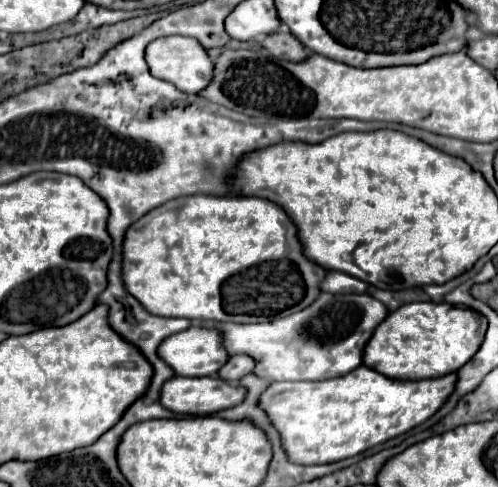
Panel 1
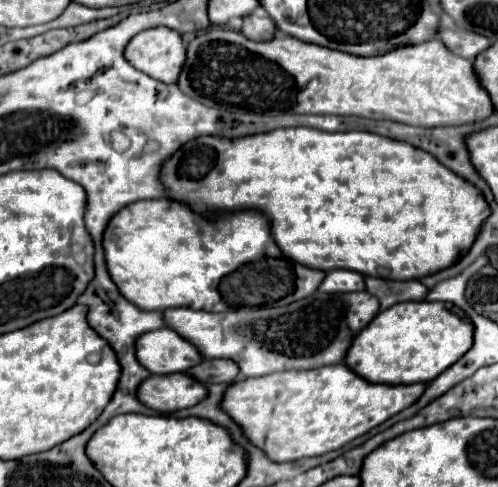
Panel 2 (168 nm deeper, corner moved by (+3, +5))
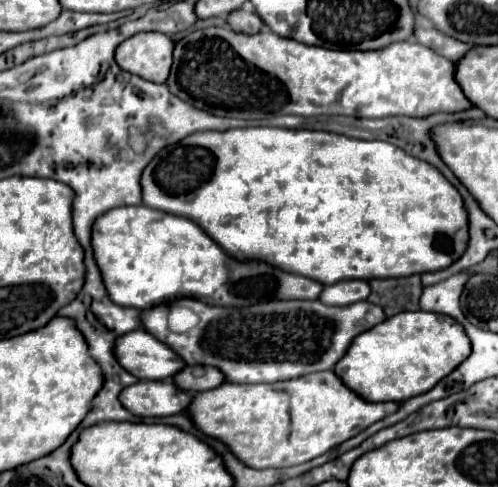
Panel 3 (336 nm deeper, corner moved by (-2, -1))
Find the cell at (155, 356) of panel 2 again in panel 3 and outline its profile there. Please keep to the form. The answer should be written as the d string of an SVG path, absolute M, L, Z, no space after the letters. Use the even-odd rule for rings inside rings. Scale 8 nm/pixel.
M132 330L124 338L116 338L116 360L138 380L166 380L186 366L178 354L146 330Z

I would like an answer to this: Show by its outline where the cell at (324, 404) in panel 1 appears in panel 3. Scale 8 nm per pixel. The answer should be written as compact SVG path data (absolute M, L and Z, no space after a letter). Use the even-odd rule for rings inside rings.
M324 370L274 384L224 382L218 388L196 394L186 414L202 434L224 442L246 466L286 468L308 462L346 442L392 414L392 410L396 412L398 406L398 402L366 402L346 388L332 370Z

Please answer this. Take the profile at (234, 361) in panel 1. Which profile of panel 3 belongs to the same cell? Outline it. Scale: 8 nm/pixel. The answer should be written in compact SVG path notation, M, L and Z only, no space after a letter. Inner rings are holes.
M186 366L180 374L172 376L172 382L176 382L180 390L192 390L196 394L220 386L224 382L224 374L212 366Z

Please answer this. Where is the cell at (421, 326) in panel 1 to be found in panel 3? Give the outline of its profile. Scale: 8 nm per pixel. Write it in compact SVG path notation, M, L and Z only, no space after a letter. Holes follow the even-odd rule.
M400 312L382 324L358 334L344 358L336 362L336 376L368 402L404 402L434 388L444 376L470 356L464 328L436 312Z

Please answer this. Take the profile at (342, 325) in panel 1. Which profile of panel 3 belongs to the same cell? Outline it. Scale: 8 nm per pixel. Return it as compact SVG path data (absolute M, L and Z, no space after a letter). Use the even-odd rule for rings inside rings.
M178 298L174 300L174 304L194 310L200 316L198 326L194 326L186 334L174 334L168 330L168 306L156 306L152 310L142 312L140 322L144 322L144 330L152 332L154 338L168 344L180 358L184 358L186 364L214 366L220 372L224 372L226 382L236 384L252 384L252 382L272 384L280 380L300 378L310 372L332 370L358 334L386 320L384 310L366 300L354 302L350 306L326 306L320 300L264 300L248 308L226 308L226 306L208 306L196 298Z

